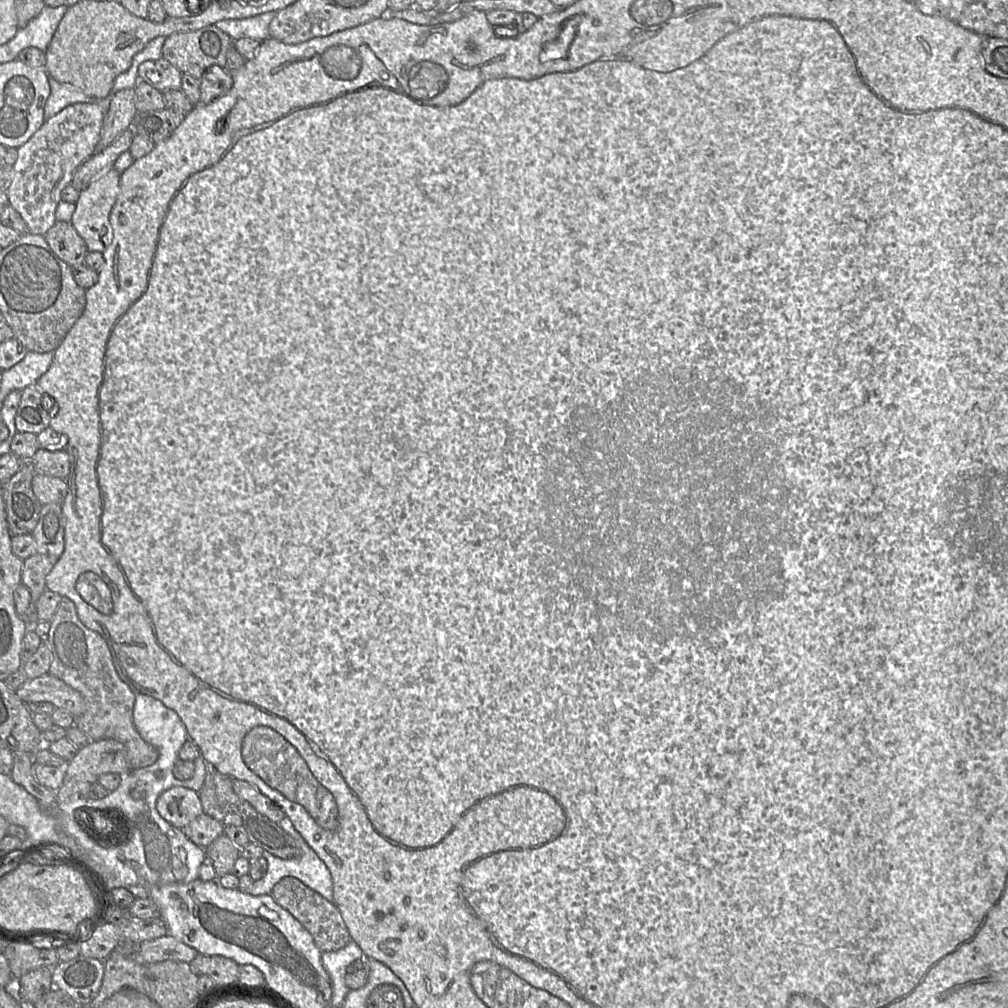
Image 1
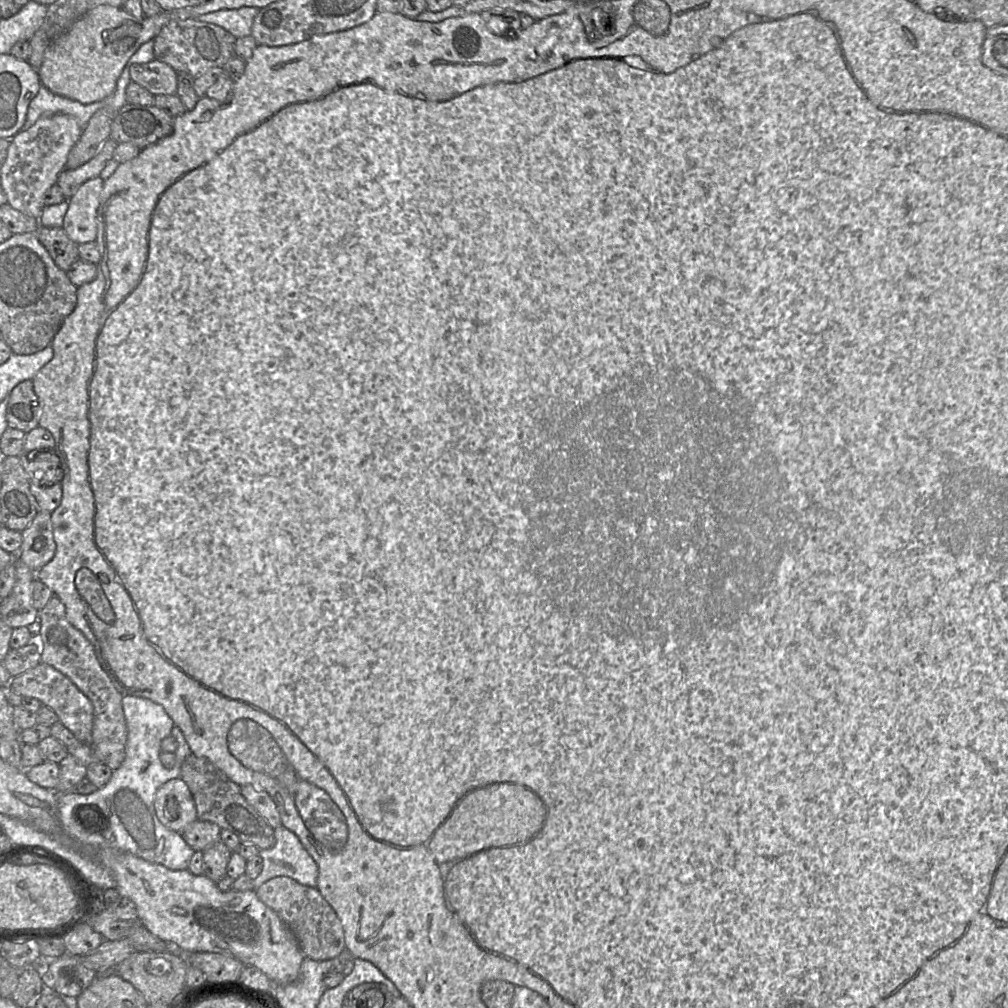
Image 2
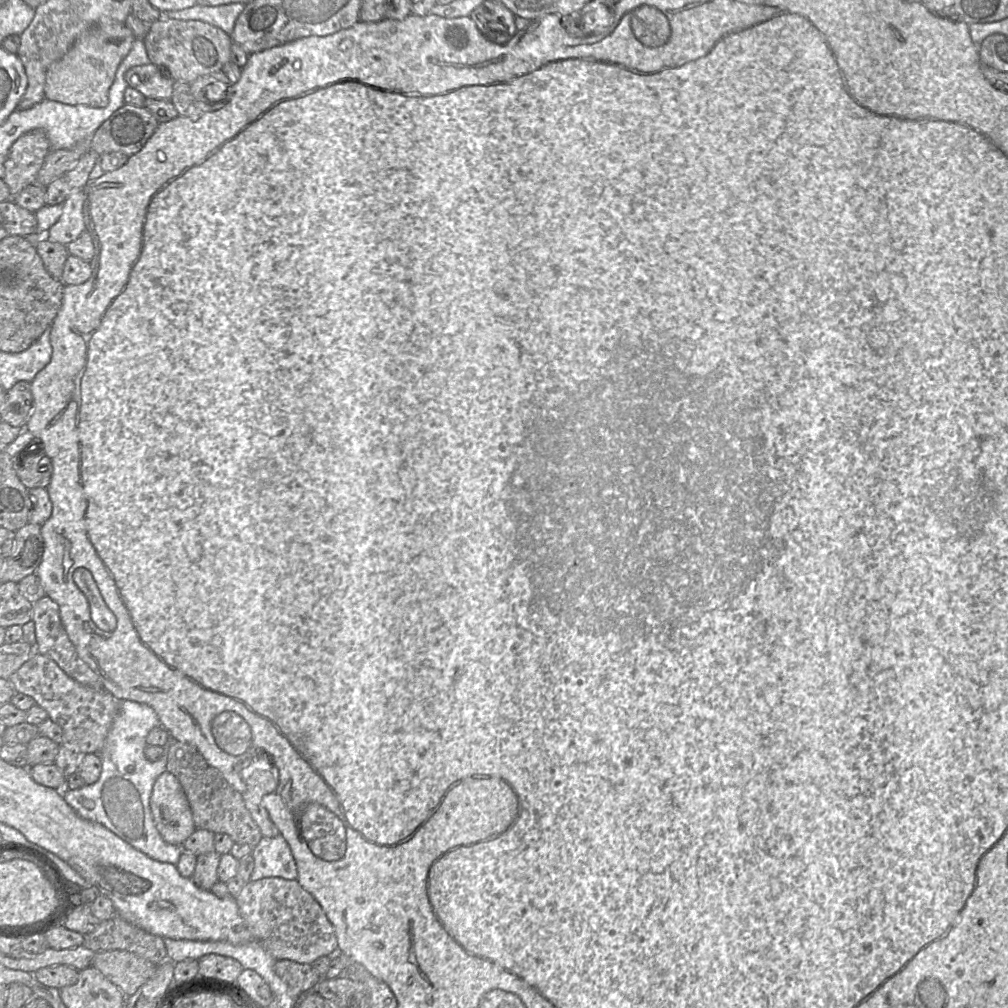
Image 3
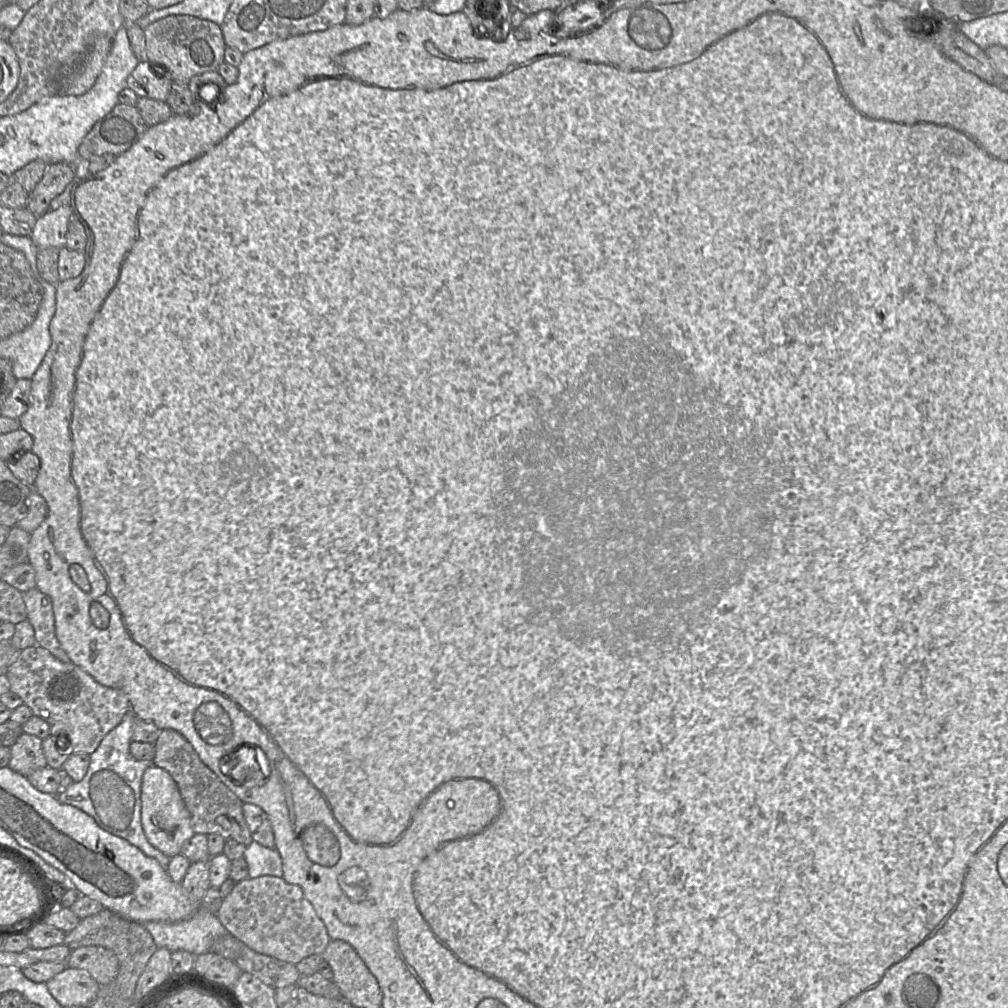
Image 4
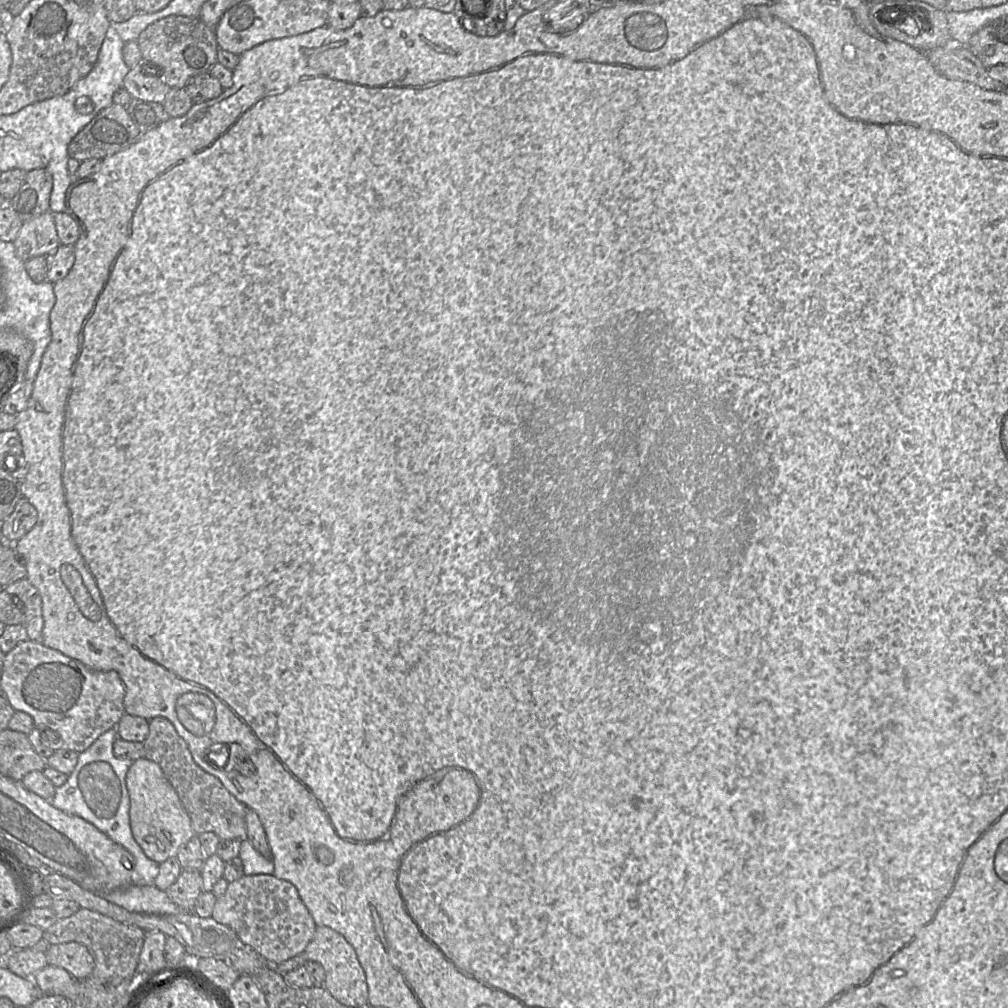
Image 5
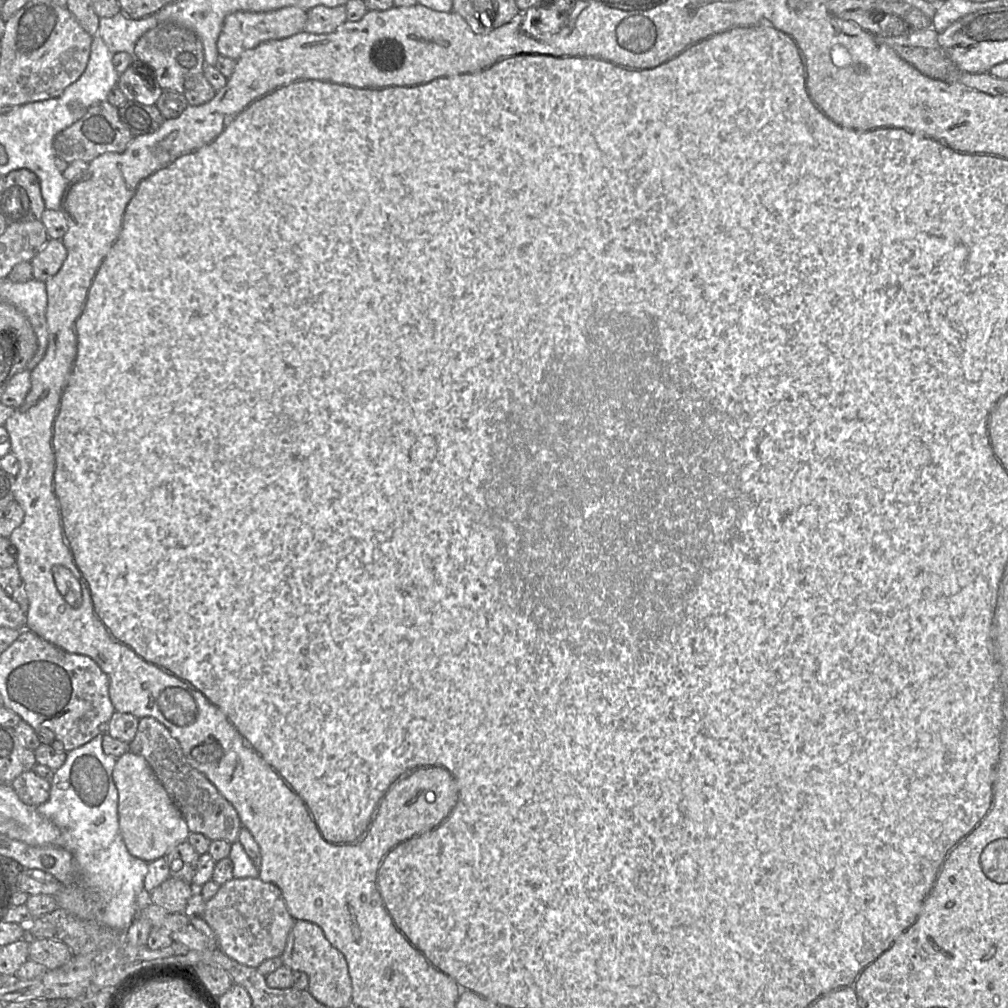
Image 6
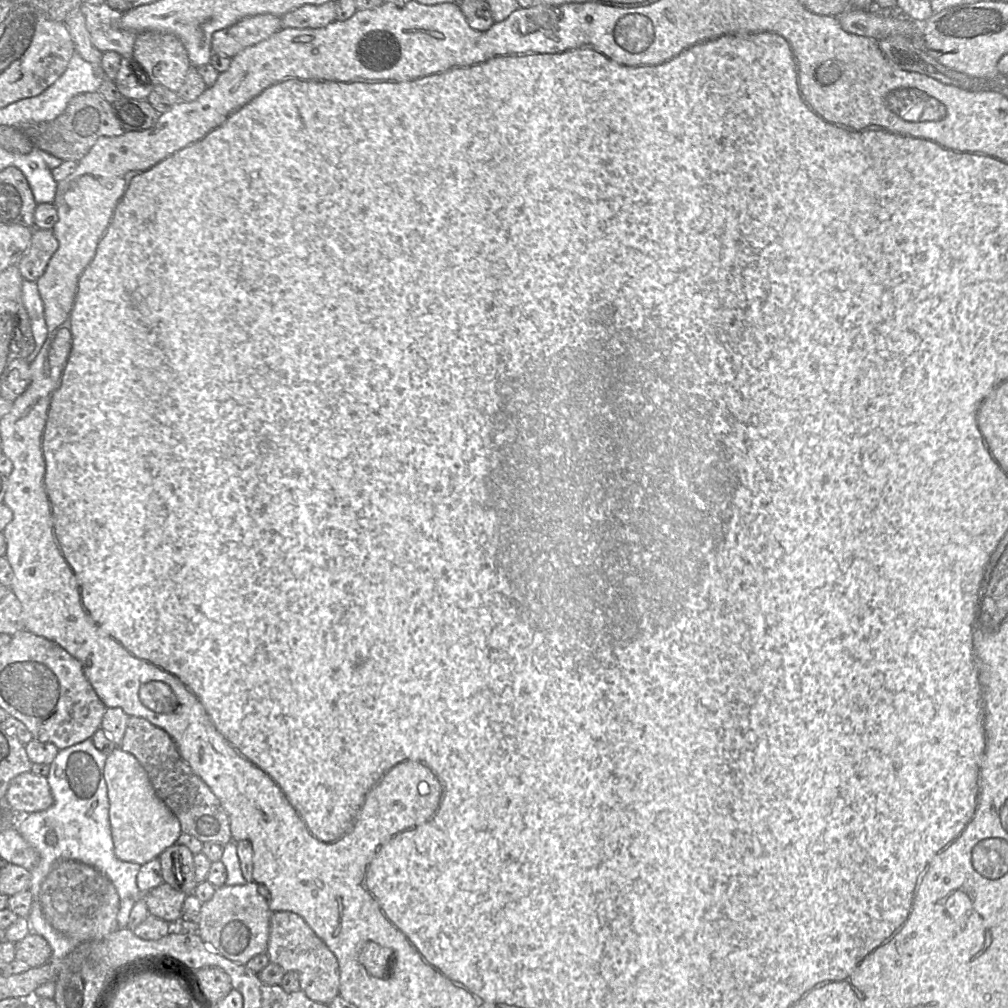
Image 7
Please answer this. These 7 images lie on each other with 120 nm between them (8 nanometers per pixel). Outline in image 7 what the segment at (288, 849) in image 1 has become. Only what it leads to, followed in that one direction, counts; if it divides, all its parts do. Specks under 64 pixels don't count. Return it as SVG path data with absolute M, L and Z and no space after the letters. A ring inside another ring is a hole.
M130 716L121 745L117 747L131 753L140 762L157 796L179 820L183 833L194 836L202 843L226 845L233 841L229 816L219 799L184 761L175 741L166 731L142 717Z

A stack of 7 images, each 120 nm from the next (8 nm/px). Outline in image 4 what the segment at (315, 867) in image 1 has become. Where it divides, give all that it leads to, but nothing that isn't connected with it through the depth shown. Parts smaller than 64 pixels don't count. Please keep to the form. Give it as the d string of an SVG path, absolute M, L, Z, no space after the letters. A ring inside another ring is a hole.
M254 840L246 846L243 857L248 864L248 877L257 878L263 875L282 877L282 859L276 848L267 848Z

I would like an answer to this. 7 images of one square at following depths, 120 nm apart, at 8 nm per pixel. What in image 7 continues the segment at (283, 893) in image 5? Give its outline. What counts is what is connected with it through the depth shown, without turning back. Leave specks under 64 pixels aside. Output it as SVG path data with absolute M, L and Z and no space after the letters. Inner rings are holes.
M254 881L218 887L212 898L201 905L197 933L214 951L235 963L246 964L253 956L267 950L272 914L268 899L266 886Z

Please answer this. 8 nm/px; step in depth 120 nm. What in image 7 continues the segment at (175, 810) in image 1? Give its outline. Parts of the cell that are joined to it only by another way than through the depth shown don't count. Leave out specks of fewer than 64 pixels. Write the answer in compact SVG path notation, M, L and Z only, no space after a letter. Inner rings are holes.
M116 747L107 755L104 778L114 853L118 859L143 865L177 842L182 833L180 822L157 796L147 772L135 756Z

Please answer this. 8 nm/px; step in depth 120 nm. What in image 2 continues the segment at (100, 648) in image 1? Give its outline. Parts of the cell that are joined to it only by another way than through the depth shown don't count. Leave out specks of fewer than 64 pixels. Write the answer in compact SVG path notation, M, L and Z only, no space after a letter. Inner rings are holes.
M54 595L39 611L39 620L42 640L41 662L68 677L92 702L94 720L91 748L99 762L116 770L125 758L127 740L127 725L122 707L123 695L115 688L102 668L91 642L67 620L65 605L57 596Z

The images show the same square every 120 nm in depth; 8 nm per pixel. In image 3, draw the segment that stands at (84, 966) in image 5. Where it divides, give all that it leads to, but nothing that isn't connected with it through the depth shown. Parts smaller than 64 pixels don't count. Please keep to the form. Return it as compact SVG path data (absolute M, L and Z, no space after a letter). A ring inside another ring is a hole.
M124 950L96 952L92 966L118 986L125 996L133 995L155 973L158 964Z

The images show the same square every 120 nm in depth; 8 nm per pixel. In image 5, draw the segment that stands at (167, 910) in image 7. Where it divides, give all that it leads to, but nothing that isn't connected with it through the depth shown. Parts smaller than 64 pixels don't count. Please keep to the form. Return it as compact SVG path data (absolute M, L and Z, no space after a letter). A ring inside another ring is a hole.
M182 869L177 880L166 890L168 897L184 911L192 911L197 897L203 891L200 870Z

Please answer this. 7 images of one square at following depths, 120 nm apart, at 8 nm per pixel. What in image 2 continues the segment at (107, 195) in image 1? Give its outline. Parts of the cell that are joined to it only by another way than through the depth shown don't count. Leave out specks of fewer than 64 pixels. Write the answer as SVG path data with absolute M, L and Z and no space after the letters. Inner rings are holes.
M101 177L82 184L68 199L68 210L64 217L63 229L75 243L96 242L97 210L104 180Z

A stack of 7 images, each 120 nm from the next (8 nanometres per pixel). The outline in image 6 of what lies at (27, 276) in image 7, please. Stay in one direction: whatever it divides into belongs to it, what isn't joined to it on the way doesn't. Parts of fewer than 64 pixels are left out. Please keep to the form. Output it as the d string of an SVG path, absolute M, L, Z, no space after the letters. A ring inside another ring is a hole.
M49 238L45 246L30 261L33 278L47 281L58 273L67 257L67 249L61 240Z

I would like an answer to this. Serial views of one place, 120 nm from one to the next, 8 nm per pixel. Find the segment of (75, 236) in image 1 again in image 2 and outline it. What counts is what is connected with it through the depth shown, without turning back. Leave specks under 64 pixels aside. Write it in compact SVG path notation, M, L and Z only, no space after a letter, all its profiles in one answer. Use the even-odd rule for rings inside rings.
M39 227L35 234L55 264L65 272L79 259L79 245L68 237L63 227Z

